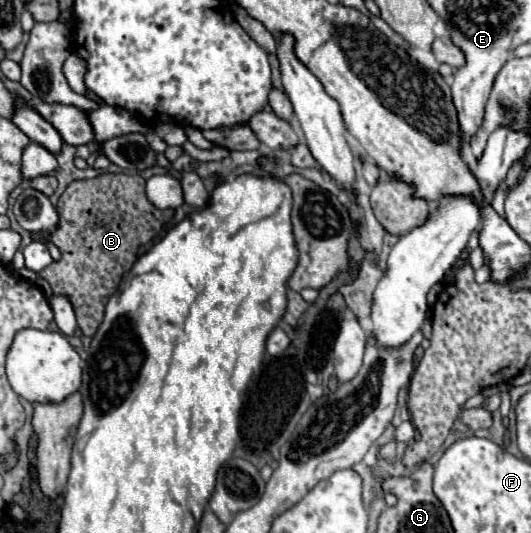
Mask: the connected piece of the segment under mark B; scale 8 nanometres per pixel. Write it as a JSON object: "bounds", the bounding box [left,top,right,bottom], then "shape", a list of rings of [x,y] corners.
{"bounds":[39,173,173,337],"shape":[[[103,173],[103,175],[97,175],[95,179],[73,181],[65,189],[65,193],[59,197],[57,213],[59,213],[59,225],[51,233],[51,241],[59,247],[61,261],[51,263],[39,275],[49,281],[55,295],[65,295],[73,303],[75,317],[79,315],[77,325],[79,325],[81,333],[93,337],[97,327],[103,321],[103,311],[105,311],[109,297],[117,291],[125,271],[129,271],[133,267],[139,245],[149,243],[161,231],[161,227],[171,219],[173,209],[161,211],[161,209],[153,207],[145,195],[145,179],[141,179],[139,175]]]}

